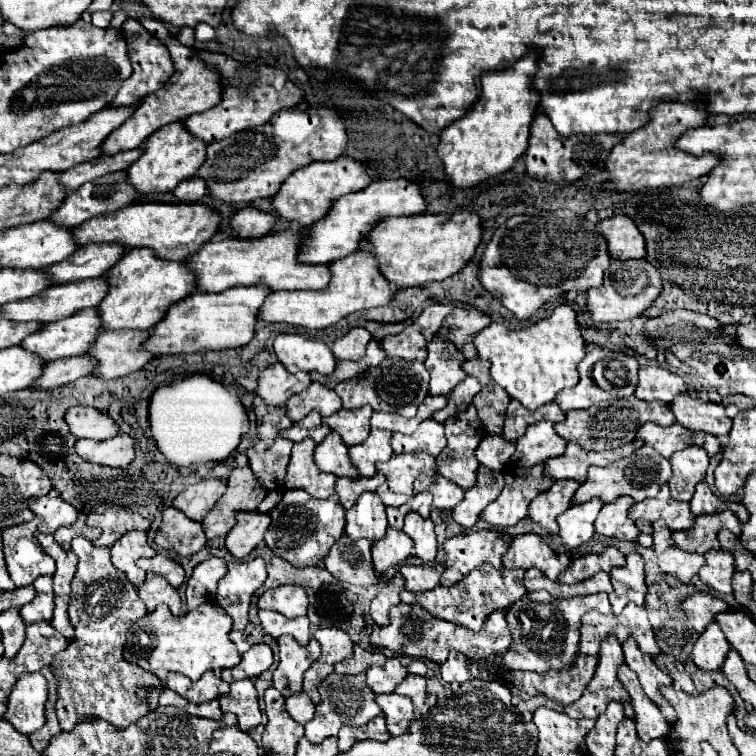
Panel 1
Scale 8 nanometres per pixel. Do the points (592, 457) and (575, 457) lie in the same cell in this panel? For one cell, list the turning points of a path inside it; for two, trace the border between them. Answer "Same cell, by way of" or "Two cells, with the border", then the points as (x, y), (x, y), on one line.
Same cell, by way of (591, 458)

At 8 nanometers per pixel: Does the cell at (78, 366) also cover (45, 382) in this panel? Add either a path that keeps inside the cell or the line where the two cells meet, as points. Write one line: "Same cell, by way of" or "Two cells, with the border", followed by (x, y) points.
Same cell, by way of (53, 375)

